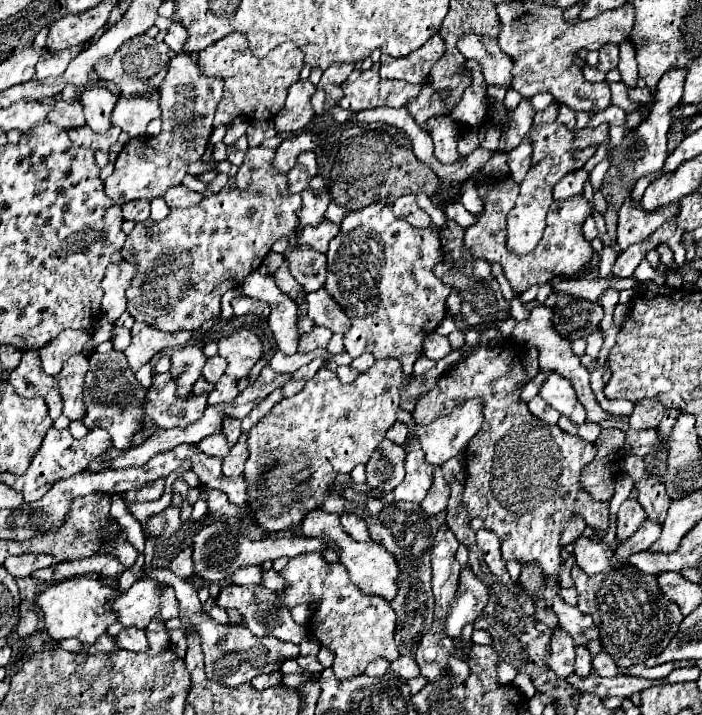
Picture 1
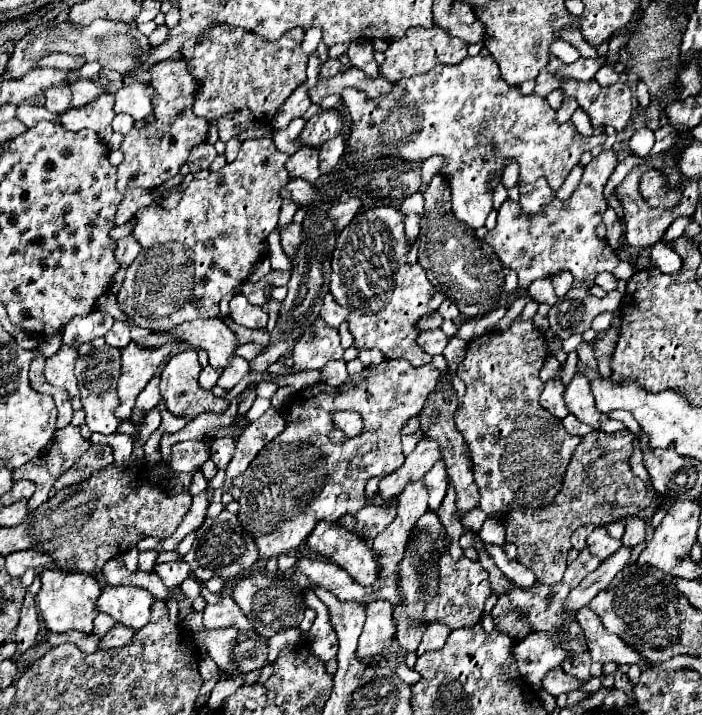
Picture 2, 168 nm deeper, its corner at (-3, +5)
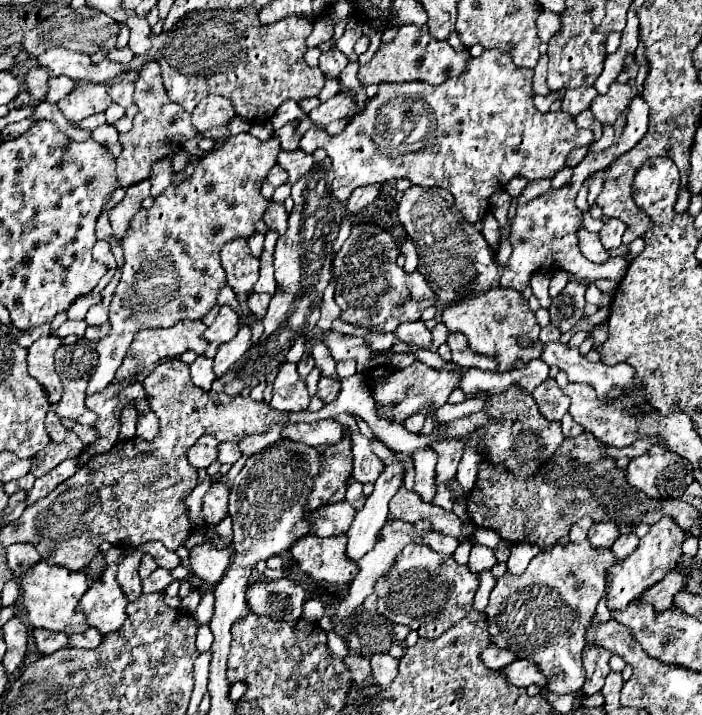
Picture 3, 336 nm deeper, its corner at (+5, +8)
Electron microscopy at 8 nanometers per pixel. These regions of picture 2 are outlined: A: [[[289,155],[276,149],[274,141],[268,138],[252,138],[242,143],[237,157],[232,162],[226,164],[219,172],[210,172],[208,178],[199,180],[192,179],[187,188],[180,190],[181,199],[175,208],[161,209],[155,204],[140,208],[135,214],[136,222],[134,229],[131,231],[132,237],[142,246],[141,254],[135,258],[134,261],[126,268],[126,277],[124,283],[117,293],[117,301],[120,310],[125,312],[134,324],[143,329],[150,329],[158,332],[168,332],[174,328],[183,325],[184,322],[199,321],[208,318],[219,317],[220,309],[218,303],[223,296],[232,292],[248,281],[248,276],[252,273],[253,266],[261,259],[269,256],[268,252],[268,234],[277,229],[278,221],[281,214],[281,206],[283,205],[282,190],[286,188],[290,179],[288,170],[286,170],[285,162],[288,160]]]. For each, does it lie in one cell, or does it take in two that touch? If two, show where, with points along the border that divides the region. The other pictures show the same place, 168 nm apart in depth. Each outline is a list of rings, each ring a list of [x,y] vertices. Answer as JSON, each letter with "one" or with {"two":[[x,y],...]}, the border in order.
{"A":"one"}

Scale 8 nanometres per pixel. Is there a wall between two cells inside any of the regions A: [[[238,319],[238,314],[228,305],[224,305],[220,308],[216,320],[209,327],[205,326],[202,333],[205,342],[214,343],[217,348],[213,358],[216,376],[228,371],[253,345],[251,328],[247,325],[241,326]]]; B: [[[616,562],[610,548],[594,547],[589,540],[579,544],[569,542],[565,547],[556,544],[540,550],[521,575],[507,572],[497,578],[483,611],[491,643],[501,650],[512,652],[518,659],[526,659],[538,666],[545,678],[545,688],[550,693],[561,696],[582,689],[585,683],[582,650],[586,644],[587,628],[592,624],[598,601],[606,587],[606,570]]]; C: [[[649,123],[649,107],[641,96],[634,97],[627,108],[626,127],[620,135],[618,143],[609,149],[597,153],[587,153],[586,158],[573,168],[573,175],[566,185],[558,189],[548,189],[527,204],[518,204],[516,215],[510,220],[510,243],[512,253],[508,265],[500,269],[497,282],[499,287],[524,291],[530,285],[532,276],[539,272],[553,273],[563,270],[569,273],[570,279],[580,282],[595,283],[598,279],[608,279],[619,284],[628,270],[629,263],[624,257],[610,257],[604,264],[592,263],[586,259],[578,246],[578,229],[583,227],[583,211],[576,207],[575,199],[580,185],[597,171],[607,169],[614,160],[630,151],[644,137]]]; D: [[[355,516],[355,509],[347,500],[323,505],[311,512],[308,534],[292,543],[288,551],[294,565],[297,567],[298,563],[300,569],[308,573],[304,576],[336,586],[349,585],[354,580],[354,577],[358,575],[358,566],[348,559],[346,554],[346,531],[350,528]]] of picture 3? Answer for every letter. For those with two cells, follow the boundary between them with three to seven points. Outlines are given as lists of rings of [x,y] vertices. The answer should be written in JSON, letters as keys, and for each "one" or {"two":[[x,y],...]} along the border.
{"A":{"two":[[241,326],[229,340],[216,345]]},"B":"one","C":"one","D":{"two":[[308,534],[316,537],[345,534]]}}

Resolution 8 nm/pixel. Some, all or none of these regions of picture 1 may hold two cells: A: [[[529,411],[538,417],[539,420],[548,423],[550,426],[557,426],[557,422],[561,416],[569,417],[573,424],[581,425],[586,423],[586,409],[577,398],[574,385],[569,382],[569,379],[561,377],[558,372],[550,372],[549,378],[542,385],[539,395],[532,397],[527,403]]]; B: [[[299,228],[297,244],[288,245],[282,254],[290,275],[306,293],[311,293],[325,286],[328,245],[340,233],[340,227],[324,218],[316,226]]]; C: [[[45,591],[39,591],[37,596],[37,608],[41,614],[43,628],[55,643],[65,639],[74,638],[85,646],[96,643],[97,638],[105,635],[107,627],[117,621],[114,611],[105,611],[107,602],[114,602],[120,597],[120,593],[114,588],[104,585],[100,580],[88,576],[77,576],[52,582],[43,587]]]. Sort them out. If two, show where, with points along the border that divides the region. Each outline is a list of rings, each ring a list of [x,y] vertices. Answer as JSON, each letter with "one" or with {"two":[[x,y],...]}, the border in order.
{"A":{"two":[[538,395],[550,406],[561,415]]},"B":{"two":[[297,244],[308,245],[325,254]]},"C":"one"}

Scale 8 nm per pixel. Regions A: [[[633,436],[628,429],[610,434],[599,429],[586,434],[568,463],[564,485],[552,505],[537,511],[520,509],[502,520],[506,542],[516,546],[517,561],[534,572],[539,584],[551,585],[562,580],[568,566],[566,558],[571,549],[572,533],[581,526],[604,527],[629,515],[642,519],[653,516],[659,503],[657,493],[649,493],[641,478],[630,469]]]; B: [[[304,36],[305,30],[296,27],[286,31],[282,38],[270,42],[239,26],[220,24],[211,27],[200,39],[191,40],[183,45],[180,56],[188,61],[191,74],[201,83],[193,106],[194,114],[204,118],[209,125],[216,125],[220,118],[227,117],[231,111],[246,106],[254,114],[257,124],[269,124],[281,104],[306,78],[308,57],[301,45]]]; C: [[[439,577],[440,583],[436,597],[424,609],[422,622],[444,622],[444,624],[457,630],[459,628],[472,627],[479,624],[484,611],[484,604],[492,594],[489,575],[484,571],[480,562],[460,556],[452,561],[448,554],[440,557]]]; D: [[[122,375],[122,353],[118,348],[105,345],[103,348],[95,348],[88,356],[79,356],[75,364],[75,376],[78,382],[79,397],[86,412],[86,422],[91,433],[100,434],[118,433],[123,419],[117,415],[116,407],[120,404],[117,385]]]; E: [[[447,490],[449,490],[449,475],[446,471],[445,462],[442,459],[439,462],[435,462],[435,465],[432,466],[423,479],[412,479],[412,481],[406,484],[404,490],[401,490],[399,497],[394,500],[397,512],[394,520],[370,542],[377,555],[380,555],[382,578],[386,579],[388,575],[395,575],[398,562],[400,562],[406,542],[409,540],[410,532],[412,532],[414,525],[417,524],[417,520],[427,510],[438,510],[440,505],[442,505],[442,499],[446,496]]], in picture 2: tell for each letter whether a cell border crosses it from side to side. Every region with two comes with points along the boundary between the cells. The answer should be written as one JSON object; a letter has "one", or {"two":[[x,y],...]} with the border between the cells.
{"A":"one","B":"one","C":"one","D":"one","E":{"two":[[423,478],[424,487],[428,492],[427,505],[429,509]]}}

